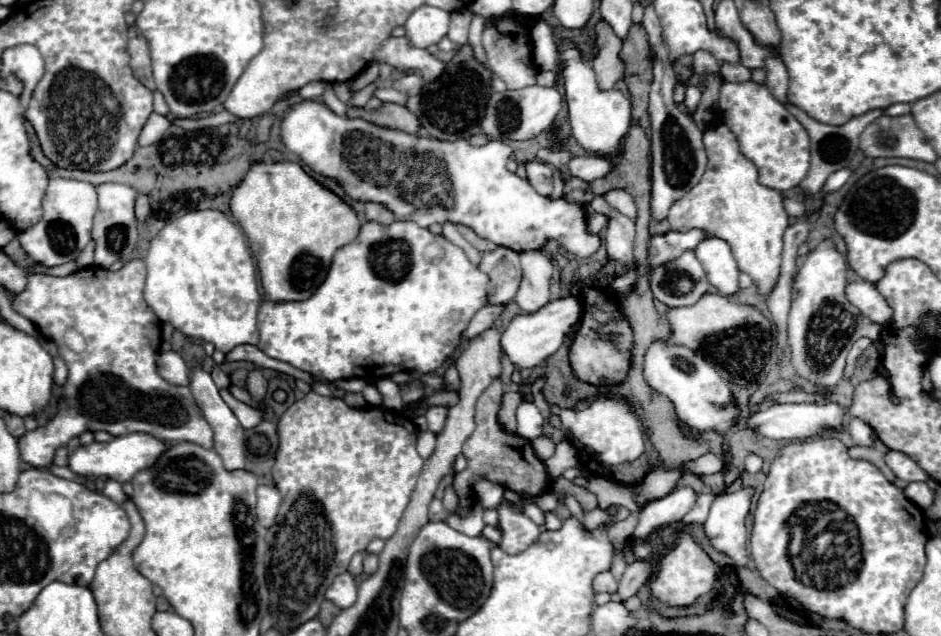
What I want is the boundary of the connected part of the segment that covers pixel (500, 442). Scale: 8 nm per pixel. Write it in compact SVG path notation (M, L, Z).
M497 378L477 400L477 414L475 414L477 428L469 436L469 440L463 444L463 454L467 458L469 466L467 466L467 470L455 474L455 480L453 480L453 486L461 498L461 506L459 506L457 514L465 514L469 510L469 506L475 502L471 484L477 478L487 478L491 482L497 482L503 488L511 488L511 490L519 492L521 496L537 496L537 494L545 492L551 484L551 482L547 482L545 464L533 454L531 442L517 434L509 434L499 426L497 410L501 406L501 396L503 396L503 388L501 388L501 380Z

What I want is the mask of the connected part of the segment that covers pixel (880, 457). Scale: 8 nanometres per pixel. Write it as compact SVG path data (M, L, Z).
M877 440L873 446L853 446L853 448L849 448L849 456L851 456L851 458L871 462L873 466L877 466L877 468L885 474L885 478L887 478L891 484L897 484L895 474L893 474L891 468L885 464L885 454L887 454L887 452L889 452L889 448L887 448L883 442L879 442L879 440Z

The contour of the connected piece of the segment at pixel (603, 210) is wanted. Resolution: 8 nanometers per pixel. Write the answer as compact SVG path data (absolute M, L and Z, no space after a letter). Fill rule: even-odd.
M601 196L591 200L591 208L609 218L603 240L607 246L607 254L611 260L621 264L629 264L633 260L633 238L635 238L635 222L623 214L619 214L613 206L609 206Z

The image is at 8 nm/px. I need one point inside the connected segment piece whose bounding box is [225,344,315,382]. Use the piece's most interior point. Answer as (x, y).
(248, 352)

